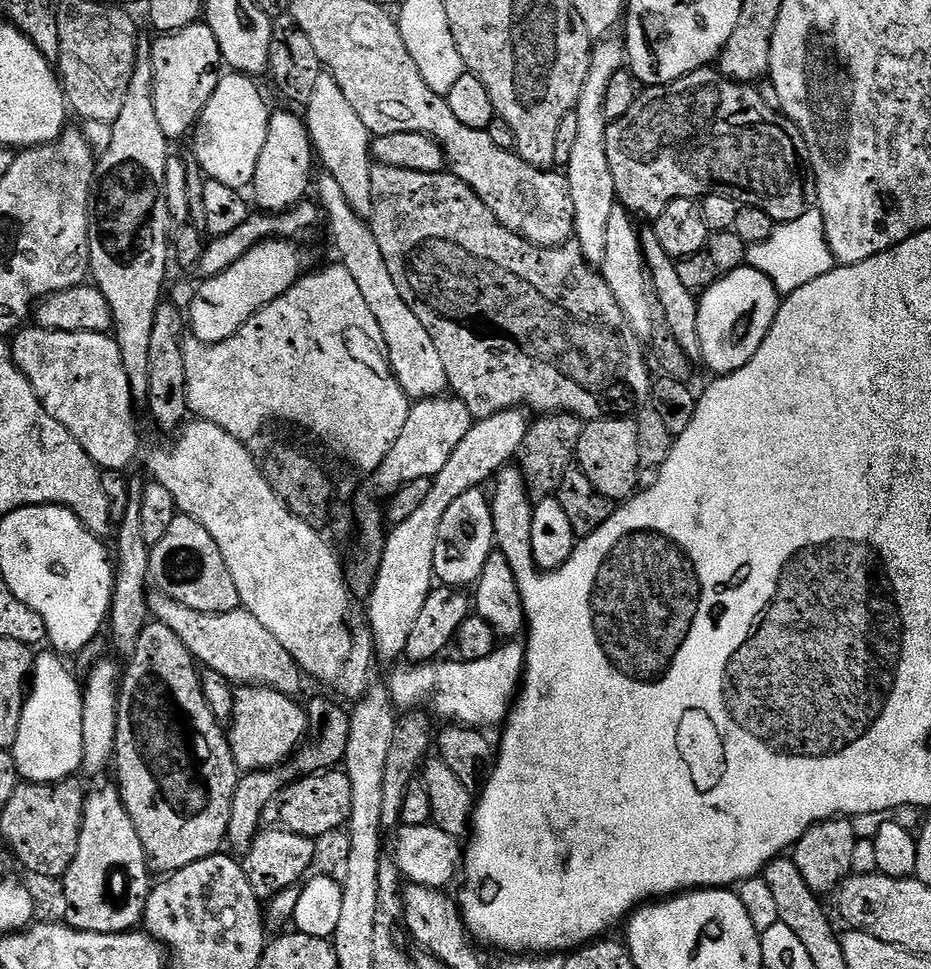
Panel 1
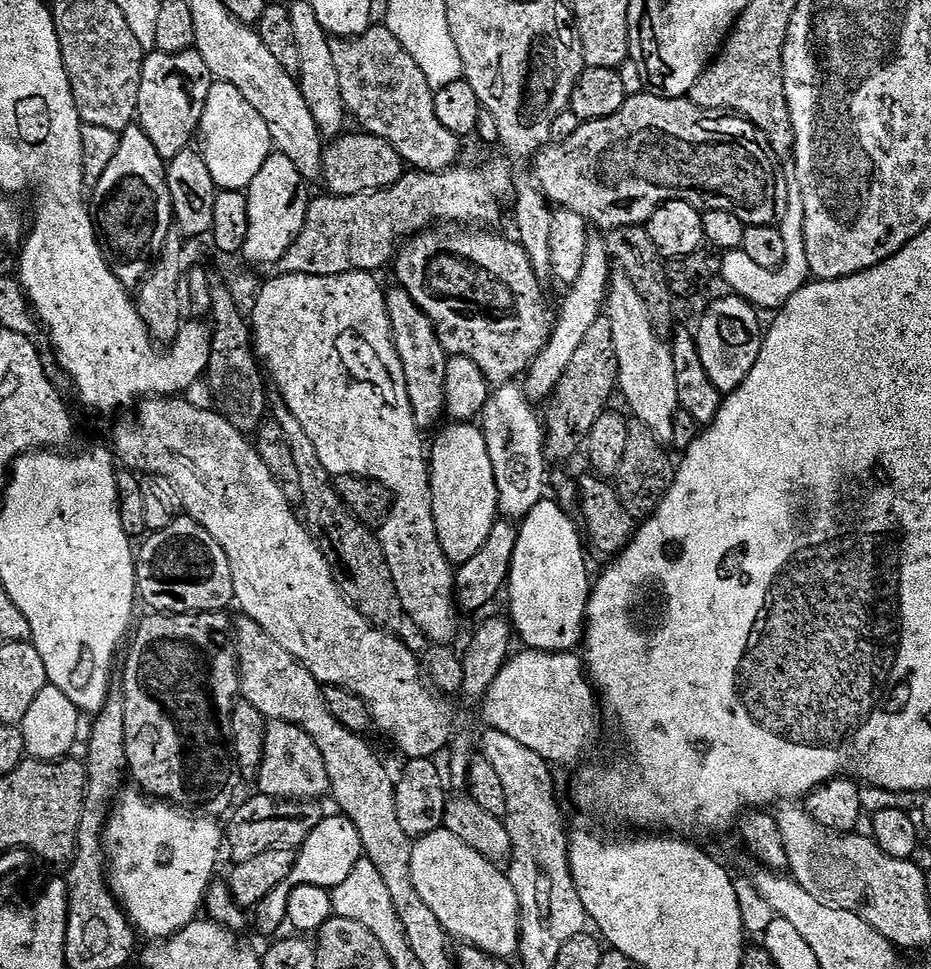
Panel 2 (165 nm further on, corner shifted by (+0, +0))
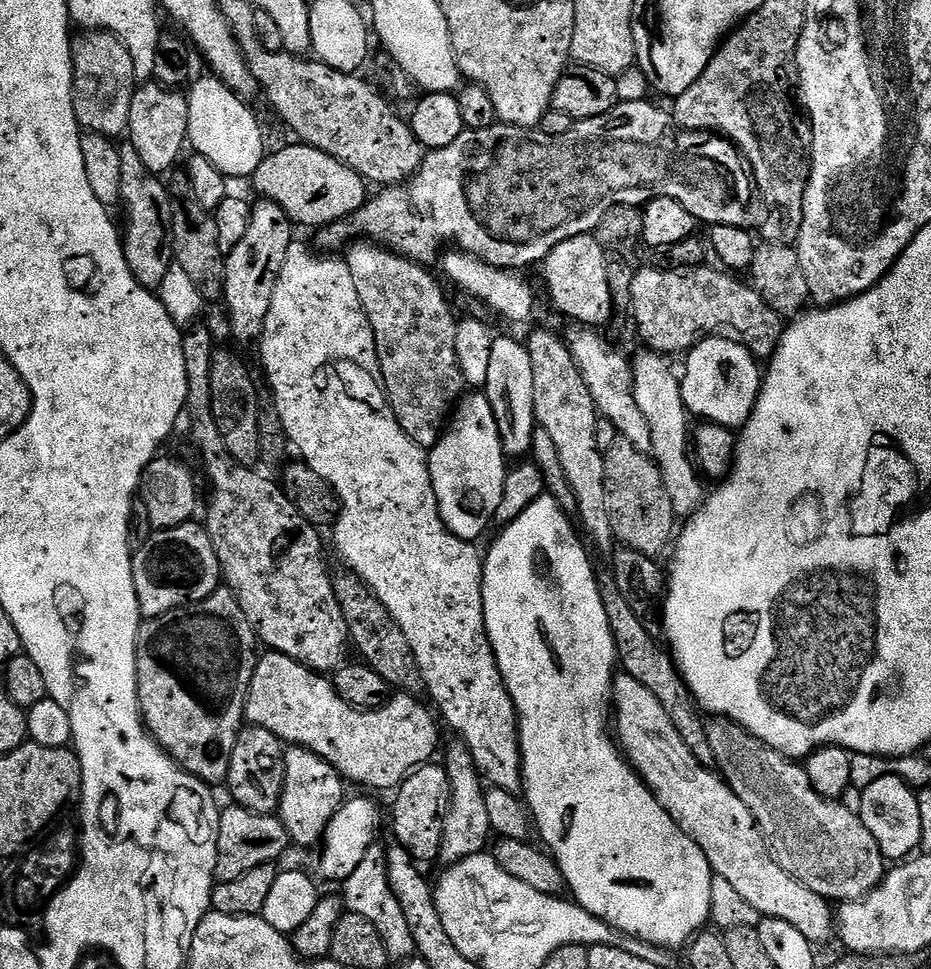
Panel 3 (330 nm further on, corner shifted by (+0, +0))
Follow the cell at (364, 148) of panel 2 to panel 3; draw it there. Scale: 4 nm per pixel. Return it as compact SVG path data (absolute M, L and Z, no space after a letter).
M303 142L291 143L285 148L278 149L273 156L272 153L265 155L256 173L250 177L250 184L256 187L257 197L273 200L278 206L282 206L282 210L286 210L293 225L300 227L301 224L302 227L313 228L313 230L326 228L329 224L336 224L347 216L354 215L370 199L370 185L355 169L314 146Z

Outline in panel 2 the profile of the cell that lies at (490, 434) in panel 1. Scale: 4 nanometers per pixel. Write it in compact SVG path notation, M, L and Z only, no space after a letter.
M589 239L586 246L586 258L582 262L582 274L578 274L576 281L567 289L568 297L565 298L560 313L555 313L552 334L545 342L544 349L528 365L528 371L523 377L522 387L529 400L533 402L543 400L544 402L552 396L559 384L559 379L570 364L570 358L577 353L582 338L586 337L587 330L601 317L606 304L609 279L608 245L603 239Z

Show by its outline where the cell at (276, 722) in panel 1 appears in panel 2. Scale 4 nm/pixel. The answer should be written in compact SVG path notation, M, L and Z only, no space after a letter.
M273 720L266 730L266 746L262 754L262 766L255 778L260 784L259 795L273 796L275 800L303 800L316 802L329 795L330 778L326 774L326 762L322 762L322 750L302 730L293 724L281 720Z

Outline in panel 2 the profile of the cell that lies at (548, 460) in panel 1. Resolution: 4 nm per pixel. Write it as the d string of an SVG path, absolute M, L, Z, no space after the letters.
M601 316L587 330L586 337L582 338L577 353L570 358L569 366L549 399L550 408L544 414L544 453L547 461L568 460L575 456L579 448L581 451L591 427L607 411L608 402L617 391L619 376L613 331L607 317Z

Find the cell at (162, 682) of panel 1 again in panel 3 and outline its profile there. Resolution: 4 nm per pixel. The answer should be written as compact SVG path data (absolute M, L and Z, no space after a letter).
M221 586L197 604L187 604L173 612L145 619L136 639L136 673L140 714L144 717L153 740L179 768L197 776L209 786L223 785L228 779L230 758L245 727L244 707L254 678L258 659L256 631L250 626L236 595L226 586Z

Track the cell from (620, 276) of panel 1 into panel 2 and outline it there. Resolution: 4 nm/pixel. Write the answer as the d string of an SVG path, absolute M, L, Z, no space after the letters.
M622 271L611 273L606 295L606 317L613 331L614 350L617 352L620 371L618 392L628 403L627 411L641 420L661 442L671 441L678 402L678 389L674 383L674 358L672 349L650 326L646 305L630 278Z

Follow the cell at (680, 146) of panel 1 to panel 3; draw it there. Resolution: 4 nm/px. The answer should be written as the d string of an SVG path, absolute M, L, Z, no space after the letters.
M625 99L617 104L614 110L610 110L598 118L575 121L571 130L567 134L561 134L559 138L550 138L550 134L539 130L519 128L513 124L501 124L499 122L486 130L478 130L477 132L465 130L456 141L450 142L450 146L431 149L425 155L420 171L411 180L377 191L380 193L377 196L375 193L354 215L347 216L336 224L329 224L326 228L319 229L320 244L324 247L321 249L336 250L332 248L340 247L343 249L349 243L348 236L356 236L352 238L371 240L381 246L391 248L392 251L400 253L401 256L407 256L410 260L417 260L419 264L432 266L435 260L437 263L438 257L441 255L442 247L440 248L440 244L446 243L447 240L453 240L456 243L453 245L457 249L473 253L479 260L484 260L495 268L524 270L520 268L528 268L531 264L539 265L550 254L550 250L554 250L554 246L567 244L575 236L587 236L595 233L604 215L612 208L640 208L658 198L674 198L678 202L682 202L682 206L686 206L686 210L690 210L690 214L694 214L694 218L701 225L721 224L722 226L748 228L752 220L754 177L744 157L740 155L740 149L731 140L719 134L690 132L686 128L681 128L676 123L676 118L671 111L664 109L663 112L656 104L647 104L644 100L627 100Z

